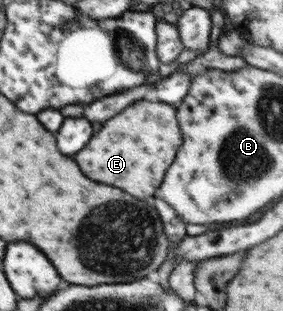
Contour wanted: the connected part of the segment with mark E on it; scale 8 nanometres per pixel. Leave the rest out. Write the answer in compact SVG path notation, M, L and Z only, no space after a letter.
M138 100L116 117L108 119L104 127L90 139L90 143L74 155L82 173L104 185L126 189L138 199L146 200L155 195L165 178L165 171L175 160L182 145L183 135L178 123L177 109L173 104Z

